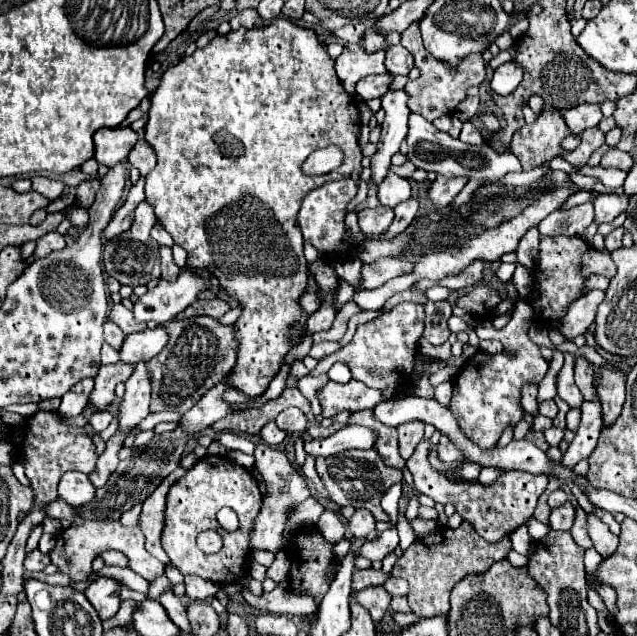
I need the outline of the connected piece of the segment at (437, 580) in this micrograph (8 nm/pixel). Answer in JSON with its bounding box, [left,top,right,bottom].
[391,523,511,617]

